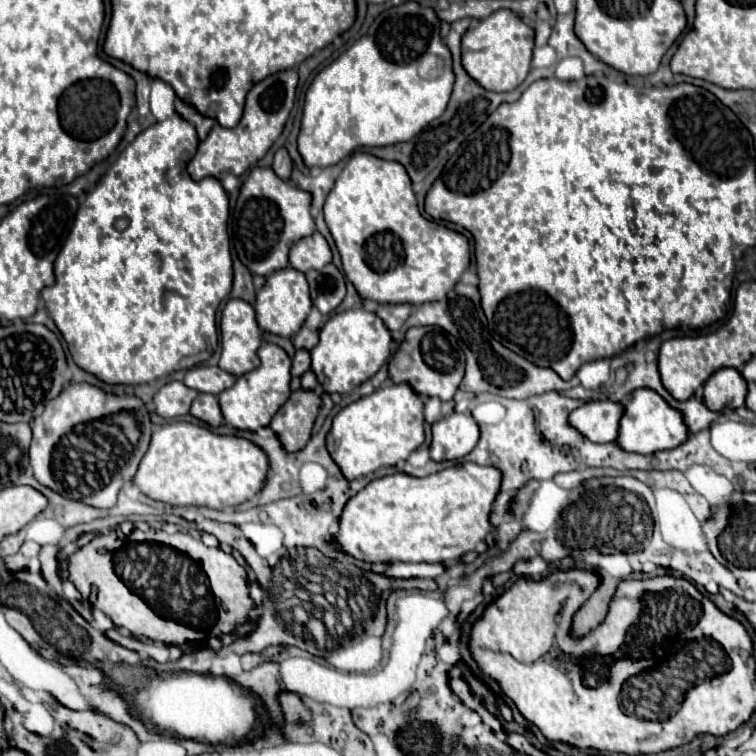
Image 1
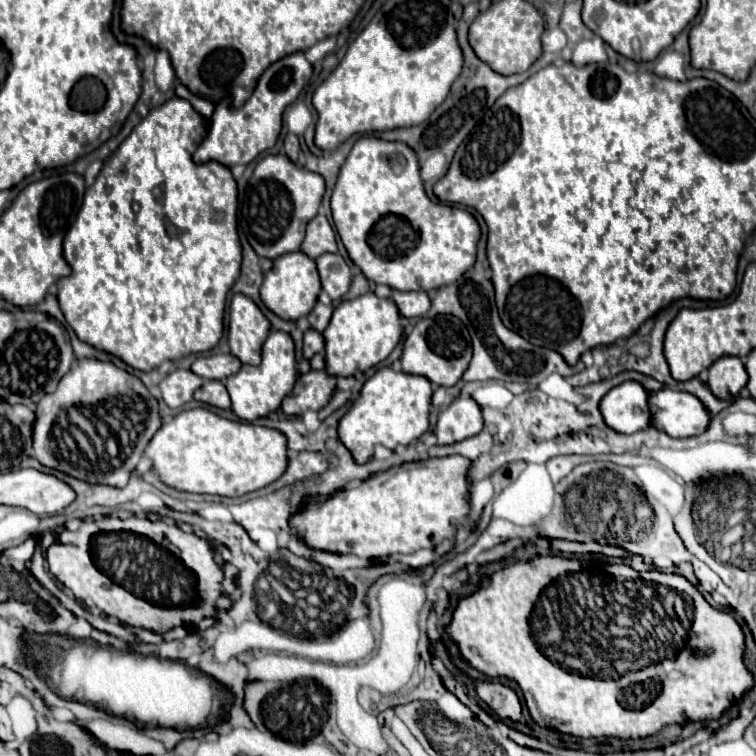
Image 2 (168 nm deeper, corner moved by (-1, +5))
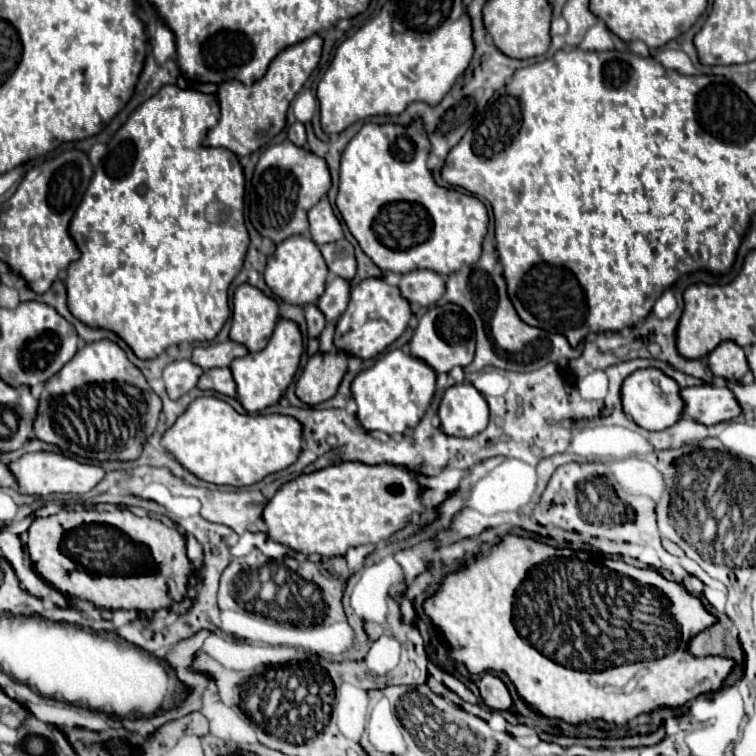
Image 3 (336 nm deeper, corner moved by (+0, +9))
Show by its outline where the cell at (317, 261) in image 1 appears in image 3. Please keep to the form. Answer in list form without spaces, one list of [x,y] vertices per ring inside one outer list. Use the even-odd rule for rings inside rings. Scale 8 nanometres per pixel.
[[[327,196],[319,200],[311,210],[309,210],[309,224],[311,224],[311,238],[315,244],[329,244],[337,242],[343,238],[343,228],[339,218],[335,216]]]

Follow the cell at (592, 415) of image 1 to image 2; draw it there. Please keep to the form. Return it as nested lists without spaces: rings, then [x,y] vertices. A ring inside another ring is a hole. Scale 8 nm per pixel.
[[[624,382],[612,388],[598,404],[608,428],[620,434],[634,434],[648,428],[648,392],[638,382]]]

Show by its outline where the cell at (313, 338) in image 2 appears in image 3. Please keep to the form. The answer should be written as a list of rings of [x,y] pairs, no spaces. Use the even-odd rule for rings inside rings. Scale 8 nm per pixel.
[[[307,304],[305,306],[305,318],[307,318],[307,328],[309,328],[309,336],[315,338],[323,332],[325,328],[325,316],[321,314],[321,310],[317,308],[317,304]]]

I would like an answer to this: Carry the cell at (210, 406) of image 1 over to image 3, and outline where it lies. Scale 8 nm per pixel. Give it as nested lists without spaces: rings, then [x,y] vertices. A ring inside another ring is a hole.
[[[229,368],[205,370],[203,376],[199,378],[197,388],[201,388],[201,390],[215,390],[215,392],[225,394],[225,396],[235,396],[235,380],[233,380]]]

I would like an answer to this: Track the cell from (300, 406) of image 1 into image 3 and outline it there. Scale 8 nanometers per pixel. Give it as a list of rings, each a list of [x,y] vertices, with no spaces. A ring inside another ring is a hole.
[[[331,350],[327,354],[317,352],[309,358],[303,374],[297,380],[297,396],[307,406],[317,406],[319,402],[335,396],[343,374],[347,372],[347,352]]]

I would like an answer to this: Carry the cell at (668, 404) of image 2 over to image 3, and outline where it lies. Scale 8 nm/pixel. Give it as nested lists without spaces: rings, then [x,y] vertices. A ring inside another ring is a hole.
[[[703,384],[683,388],[683,400],[687,402],[685,414],[707,426],[733,420],[741,414],[741,404],[729,386]]]

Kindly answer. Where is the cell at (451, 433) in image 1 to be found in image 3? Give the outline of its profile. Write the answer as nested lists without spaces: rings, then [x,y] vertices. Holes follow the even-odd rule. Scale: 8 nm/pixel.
[[[453,384],[441,398],[439,418],[445,434],[469,438],[487,426],[489,406],[473,384]]]

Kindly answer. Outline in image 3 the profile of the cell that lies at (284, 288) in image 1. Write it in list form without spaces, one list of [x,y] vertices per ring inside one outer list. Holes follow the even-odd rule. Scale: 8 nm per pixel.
[[[297,234],[297,236],[283,240],[277,246],[277,250],[269,256],[267,270],[265,270],[265,282],[285,302],[297,304],[297,306],[307,306],[311,302],[317,302],[319,296],[323,294],[327,274],[329,274],[329,270],[319,252],[319,246],[309,236]]]

